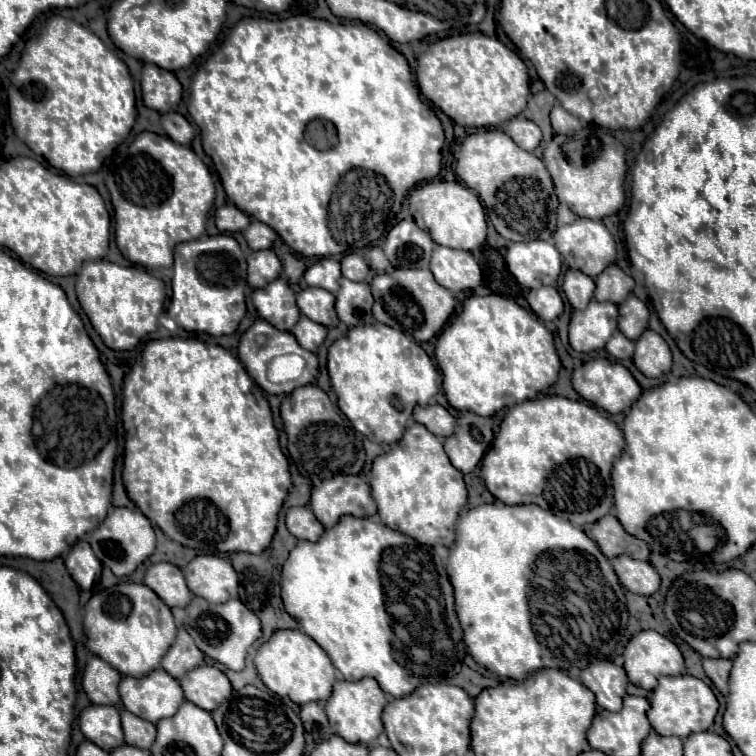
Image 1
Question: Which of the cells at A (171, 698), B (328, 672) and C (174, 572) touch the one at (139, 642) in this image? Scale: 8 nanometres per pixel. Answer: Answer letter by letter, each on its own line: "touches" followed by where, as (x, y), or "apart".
A: touches (141, 677)
B: apart
C: touches (157, 595)

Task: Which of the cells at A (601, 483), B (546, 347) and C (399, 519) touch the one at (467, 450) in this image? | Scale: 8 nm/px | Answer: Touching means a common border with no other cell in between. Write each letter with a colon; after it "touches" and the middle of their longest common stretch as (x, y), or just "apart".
A: touches (486, 451)
B: touches (476, 413)
C: touches (449, 459)

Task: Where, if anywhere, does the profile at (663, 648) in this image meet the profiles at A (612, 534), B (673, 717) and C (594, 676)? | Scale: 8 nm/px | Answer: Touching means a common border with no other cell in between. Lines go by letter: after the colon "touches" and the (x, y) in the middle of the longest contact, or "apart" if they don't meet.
A: apart
B: touches (665, 676)
C: touches (625, 672)

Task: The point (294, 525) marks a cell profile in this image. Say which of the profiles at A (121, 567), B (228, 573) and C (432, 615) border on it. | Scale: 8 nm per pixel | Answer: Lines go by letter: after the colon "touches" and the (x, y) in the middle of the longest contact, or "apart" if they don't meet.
A: apart
B: apart
C: touches (312, 541)

